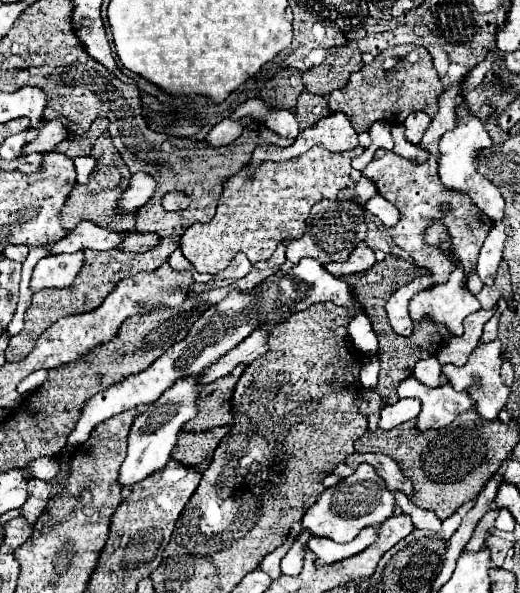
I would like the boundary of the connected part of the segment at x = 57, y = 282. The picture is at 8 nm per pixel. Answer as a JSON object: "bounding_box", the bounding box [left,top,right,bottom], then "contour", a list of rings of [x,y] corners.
{"bounding_box":[30,251,84,293],"contour":[[[78,251],[74,255],[48,255],[40,259],[34,267],[30,279],[30,291],[36,293],[46,287],[68,287],[78,275],[84,261],[84,253]]]}

